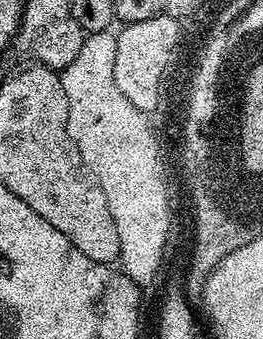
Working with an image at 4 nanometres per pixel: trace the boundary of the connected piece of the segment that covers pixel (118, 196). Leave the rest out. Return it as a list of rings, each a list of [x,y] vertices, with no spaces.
[[[113,31],[92,32],[83,39],[80,46],[80,54],[76,54],[76,58],[72,58],[72,62],[68,62],[68,66],[61,69],[62,85],[64,86],[64,98],[68,98],[68,134],[72,138],[72,142],[76,146],[76,150],[80,150],[80,158],[86,164],[86,168],[94,177],[95,182],[100,186],[100,190],[104,194],[104,198],[108,198],[108,210],[112,210],[112,222],[116,222],[116,234],[120,234],[120,261],[121,271],[129,276],[130,281],[139,286],[150,284],[158,276],[158,271],[162,268],[162,255],[168,250],[167,242],[162,239],[162,235],[166,233],[166,213],[164,212],[164,198],[160,194],[160,177],[158,177],[157,165],[154,162],[152,154],[152,137],[150,128],[144,126],[144,118],[136,116],[136,112],[128,108],[127,103],[122,101],[120,94],[120,86],[116,86],[116,42],[117,35]]]

